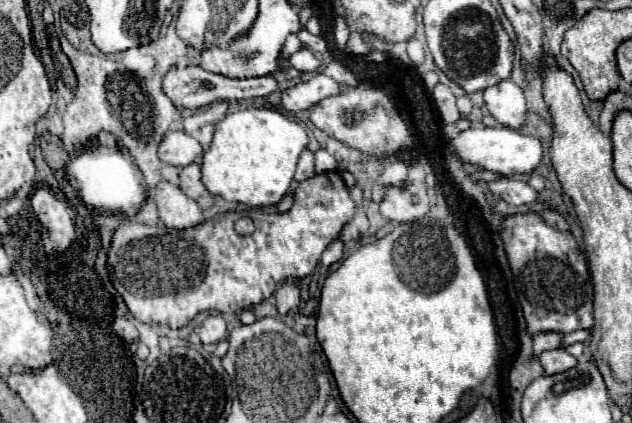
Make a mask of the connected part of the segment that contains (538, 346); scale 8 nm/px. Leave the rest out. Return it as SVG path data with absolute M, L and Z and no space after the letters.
M546 331L546 333L536 333L534 335L536 355L540 355L542 351L548 351L548 349L558 349L560 343L562 343L562 333L556 333L556 331Z

